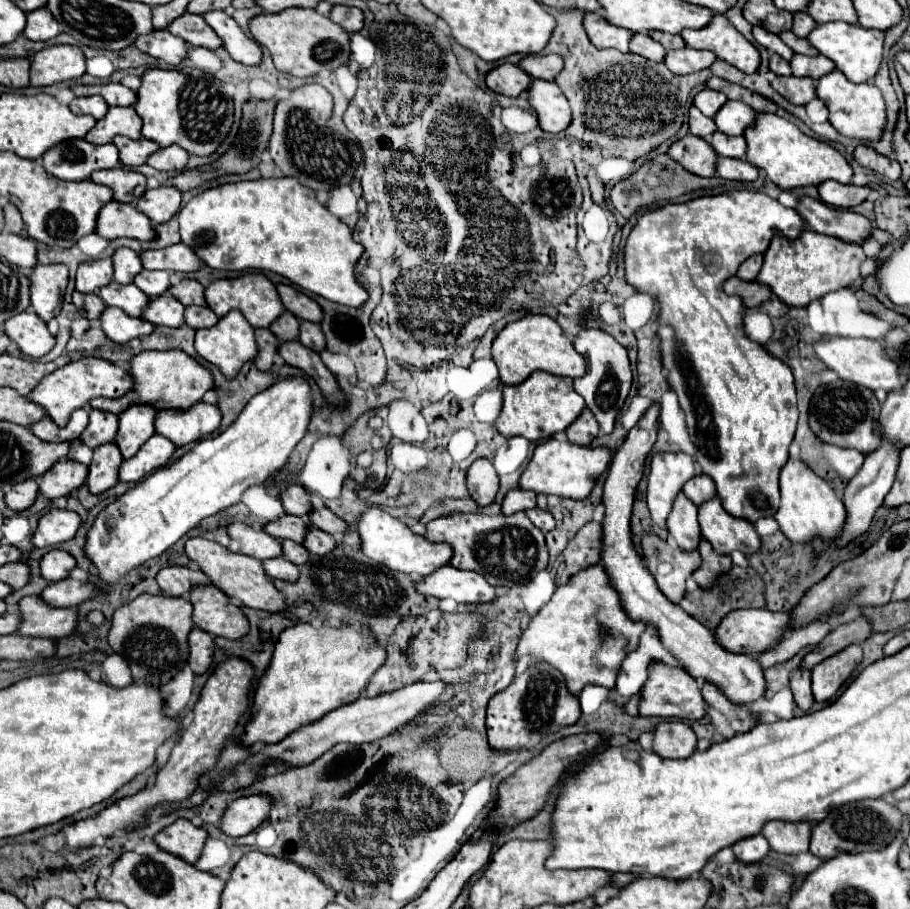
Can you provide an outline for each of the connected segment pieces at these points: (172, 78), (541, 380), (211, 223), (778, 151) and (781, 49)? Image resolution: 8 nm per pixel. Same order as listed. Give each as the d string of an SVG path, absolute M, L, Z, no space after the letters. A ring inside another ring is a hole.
M150 68L144 72L142 76L142 86L138 88L138 100L134 104L134 110L138 112L138 116L144 120L142 126L142 136L148 140L158 142L162 148L170 146L170 144L178 144L184 150L198 154L198 156L210 156L220 142L224 140L224 136L228 134L230 126L232 126L232 116L234 116L234 106L232 106L232 98L224 92L220 80L216 80L214 76L196 70L196 68L172 68L172 70L164 70L164 68Z
M532 372L524 382L516 386L502 386L502 410L494 422L498 432L506 438L524 436L530 442L546 440L556 432L564 432L574 418L578 418L580 410L586 406L584 398L574 390L572 378L554 376L548 372Z
M260 178L234 184L220 184L196 194L180 212L180 236L186 246L194 250L210 268L218 270L270 270L286 276L296 286L320 294L332 302L346 306L360 306L368 294L354 276L354 266L364 248L354 242L350 228L332 216L326 206L316 200L312 188L300 184L296 178Z
M758 112L754 124L744 132L744 138L748 144L746 162L762 168L766 176L780 188L800 188L810 184L818 186L824 180L848 184L852 178L852 166L834 146L806 136L804 132L798 130L796 124L776 114Z
M754 26L754 28L752 28L752 34L754 34L754 40L756 40L758 44L762 44L766 50L780 54L784 60L790 60L790 58L792 58L794 52L778 38L778 34L772 34L770 30L764 30L762 26Z

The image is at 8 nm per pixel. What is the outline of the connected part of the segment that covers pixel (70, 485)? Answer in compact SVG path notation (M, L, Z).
M64 458L60 462L56 462L56 466L52 466L52 470L48 470L42 476L42 484L40 484L40 492L46 494L46 498L54 500L60 496L70 496L72 490L78 490L88 476L88 466Z

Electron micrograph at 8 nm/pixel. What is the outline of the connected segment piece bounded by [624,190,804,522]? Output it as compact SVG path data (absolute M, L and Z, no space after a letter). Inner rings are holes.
M732 190L732 192L724 192L724 194L718 194L718 196L700 196L700 198L694 198L690 202L684 202L684 204L666 204L666 206L660 206L660 208L648 208L648 210L642 210L642 214L638 216L636 220L636 226L632 228L628 240L626 240L626 246L624 246L624 278L626 282L638 290L638 292L646 292L646 294L652 294L656 300L658 300L658 306L660 306L660 326L658 326L658 338L660 338L660 350L662 350L662 364L664 368L668 370L668 384L672 386L672 390L678 394L678 402L686 414L686 424L688 424L688 434L690 434L690 440L692 444L696 446L698 454L702 456L696 456L700 468L704 474L708 474L718 486L716 486L716 494L718 498L722 500L722 506L728 514L732 516L738 516L738 518L746 518L748 522L756 522L758 518L766 518L766 516L774 516L776 510L778 510L778 502L780 502L780 494L778 494L778 474L782 470L782 466L788 462L788 448L794 440L794 432L796 432L796 422L798 422L798 408L796 408L796 392L794 392L794 378L792 378L792 370L782 362L778 360L776 356L772 356L762 344L754 342L752 338L746 336L744 332L744 302L740 302L742 298L738 296L728 296L724 290L722 290L722 284L734 276L738 272L738 266L750 258L752 254L758 254L758 252L766 252L766 248L770 246L770 240L772 240L772 230L778 230L780 234L784 234L786 238L796 238L800 236L800 232L804 230L804 220L796 214L796 210L792 208L786 208L782 206L778 200L762 194L762 192L752 192L752 190ZM710 254L710 260L718 260L712 272L712 268L708 270L708 266L702 262L704 256Z

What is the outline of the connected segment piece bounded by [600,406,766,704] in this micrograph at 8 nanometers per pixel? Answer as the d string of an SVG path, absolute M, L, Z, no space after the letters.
M650 406L644 412L644 416L638 420L638 424L628 432L624 444L616 450L612 464L606 472L604 492L602 492L602 504L604 504L602 552L600 552L602 566L604 566L606 574L610 576L610 584L616 590L626 616L632 618L634 622L644 622L646 626L656 628L664 648L684 666L684 670L688 674L692 674L694 678L704 678L706 682L712 682L734 704L756 702L756 700L764 698L764 694L766 694L766 678L764 678L762 666L756 660L752 660L750 656L726 654L726 650L720 648L718 642L714 642L714 636L708 628L704 628L698 620L688 616L678 604L672 604L660 592L644 558L634 548L632 534L630 534L632 502L634 502L636 486L638 486L642 472L644 472L646 456L656 442L658 414L660 414L658 406Z

